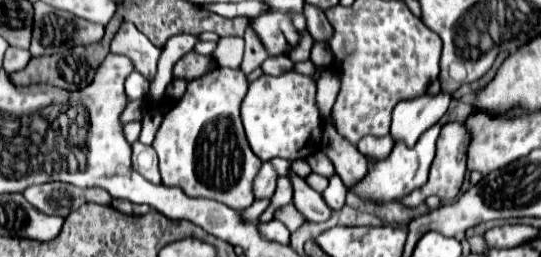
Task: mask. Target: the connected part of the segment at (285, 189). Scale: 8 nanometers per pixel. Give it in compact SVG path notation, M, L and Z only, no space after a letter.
M279 176L279 180L277 180L277 190L275 190L273 198L271 198L271 206L267 208L267 212L273 214L277 208L289 204L291 200L293 200L293 184L291 184L291 180L287 180L287 176L283 176L283 178Z

